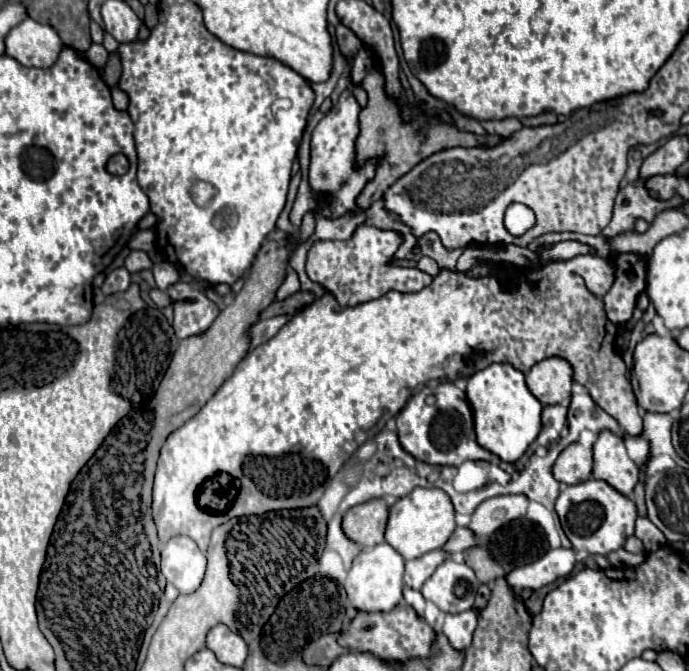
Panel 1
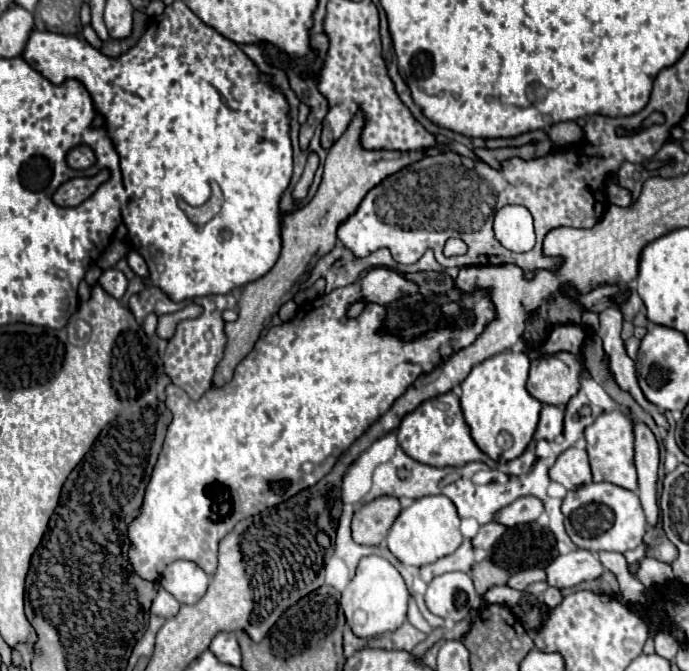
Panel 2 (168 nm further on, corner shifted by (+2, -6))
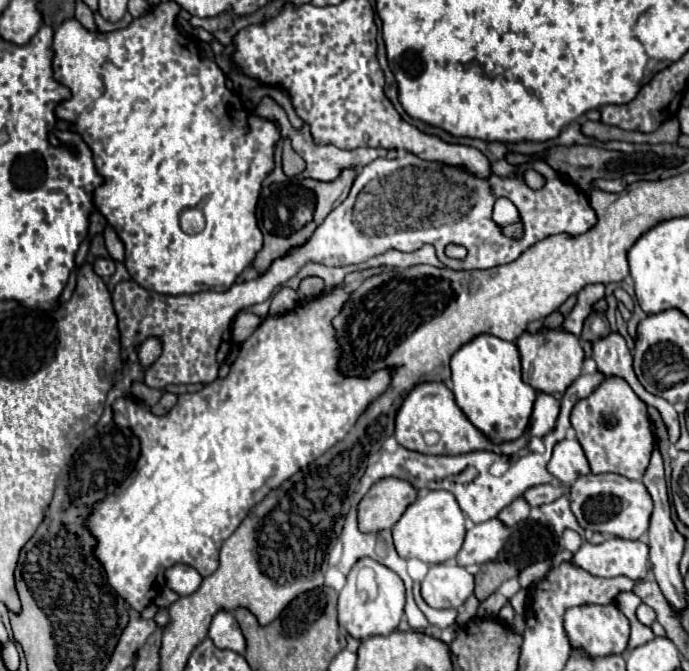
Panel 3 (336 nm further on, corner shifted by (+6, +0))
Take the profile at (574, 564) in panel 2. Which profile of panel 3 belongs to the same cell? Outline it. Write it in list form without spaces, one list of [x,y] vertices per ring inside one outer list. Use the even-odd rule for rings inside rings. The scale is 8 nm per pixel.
[[[607,537],[601,545],[583,543],[573,557],[573,565],[597,577],[625,575],[633,581],[643,581],[651,569],[649,545],[617,537]]]

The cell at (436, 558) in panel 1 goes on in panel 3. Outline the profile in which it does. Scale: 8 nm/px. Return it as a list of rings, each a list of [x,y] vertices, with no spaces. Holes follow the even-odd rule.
[[[489,519],[485,523],[479,523],[467,531],[465,543],[455,559],[459,565],[471,565],[471,563],[481,565],[493,561],[505,547],[509,535],[511,529],[503,525],[499,519]]]

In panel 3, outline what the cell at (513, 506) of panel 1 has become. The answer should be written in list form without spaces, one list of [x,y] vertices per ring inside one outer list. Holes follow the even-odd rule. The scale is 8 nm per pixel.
[[[547,483],[547,485],[537,485],[537,487],[527,489],[523,497],[527,499],[527,503],[529,503],[531,507],[539,507],[539,505],[543,505],[543,503],[551,503],[551,501],[559,499],[565,491],[567,491],[565,487],[555,487],[555,485],[551,485],[551,483]]]

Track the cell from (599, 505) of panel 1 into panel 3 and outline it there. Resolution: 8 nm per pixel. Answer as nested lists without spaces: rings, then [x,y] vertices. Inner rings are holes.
[[[601,473],[601,475],[581,475],[573,485],[569,493],[571,509],[583,529],[597,531],[597,533],[609,533],[617,535],[621,539],[641,539],[647,529],[649,529],[649,515],[653,513],[653,499],[649,499],[649,491],[643,485],[643,481],[633,481],[625,479],[623,475],[613,475],[613,473]]]

